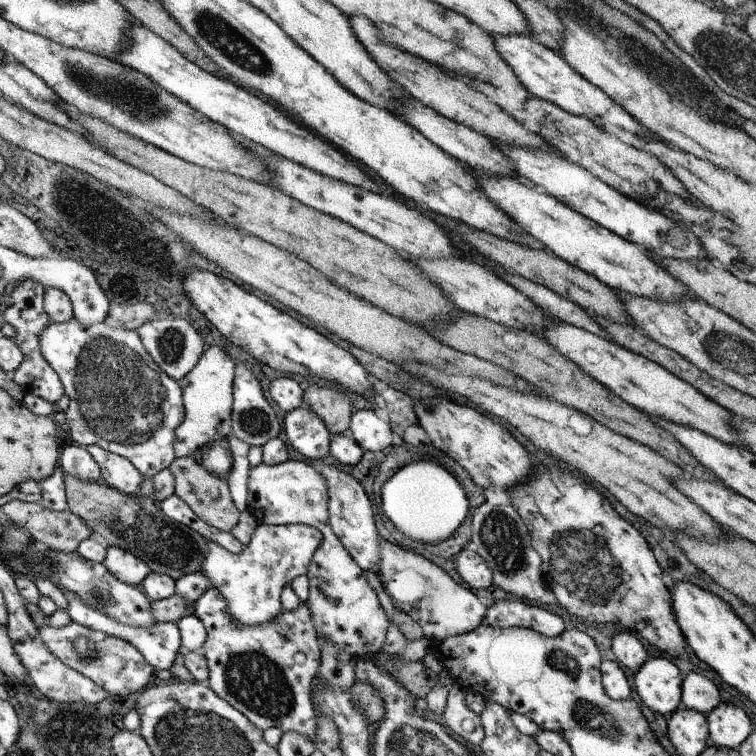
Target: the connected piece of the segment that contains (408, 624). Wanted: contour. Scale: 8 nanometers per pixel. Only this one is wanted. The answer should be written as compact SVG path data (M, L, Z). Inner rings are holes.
M366 570L363 571L363 575L366 576L368 584L370 584L374 592L378 595L378 600L382 608L384 608L388 620L390 620L396 628L399 628L400 632L402 632L408 640L426 638L426 634L424 634L421 626L415 620L412 620L410 616L404 614L404 612L400 612L400 610L392 604L392 599L386 594L386 590L384 590L384 586L382 586L382 581L378 578L378 575L375 572L366 572Z

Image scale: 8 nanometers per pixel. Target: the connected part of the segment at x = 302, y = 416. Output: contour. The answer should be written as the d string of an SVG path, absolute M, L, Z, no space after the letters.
M302 406L291 410L285 420L286 442L302 456L318 460L329 455L332 434L310 408Z

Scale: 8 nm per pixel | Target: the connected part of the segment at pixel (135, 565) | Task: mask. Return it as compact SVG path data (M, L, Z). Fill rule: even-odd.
M109 546L102 563L118 580L132 586L140 586L140 582L151 573L145 561L138 560L138 556L120 546Z

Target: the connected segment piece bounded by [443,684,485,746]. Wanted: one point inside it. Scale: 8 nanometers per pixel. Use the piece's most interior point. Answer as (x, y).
(460, 720)

